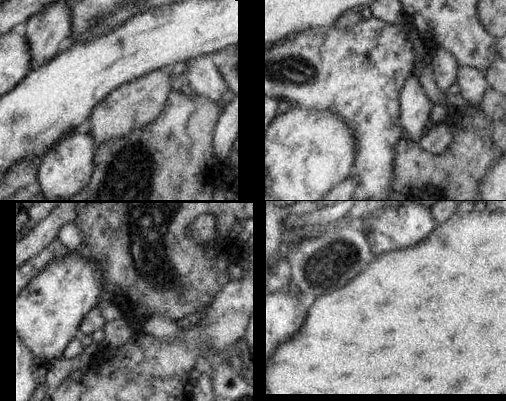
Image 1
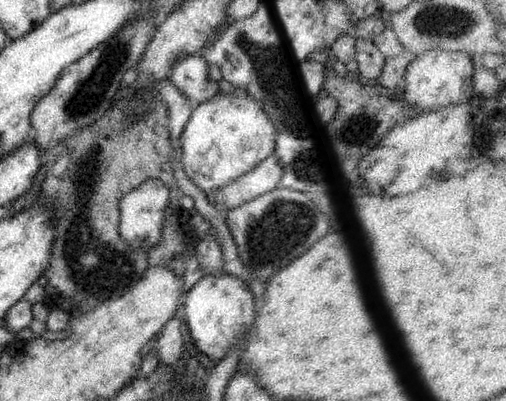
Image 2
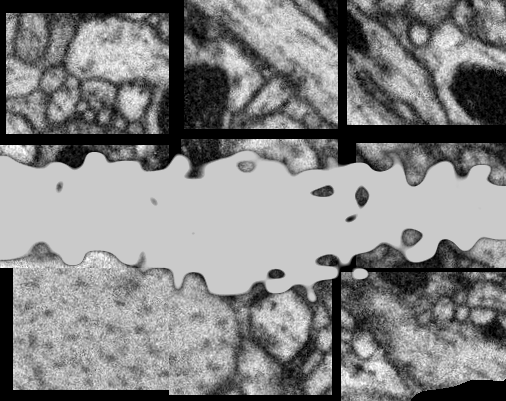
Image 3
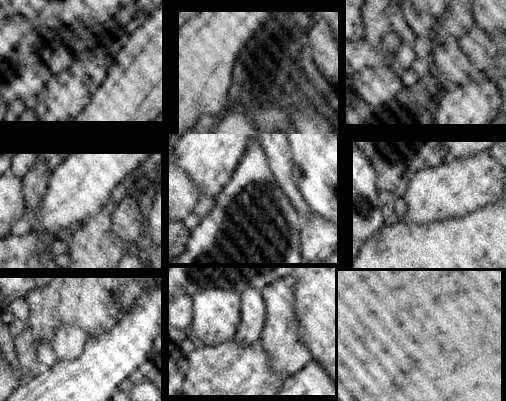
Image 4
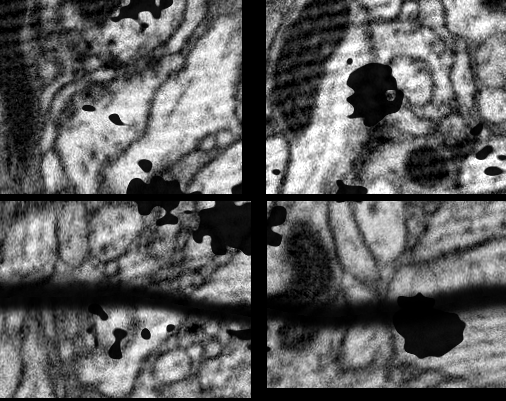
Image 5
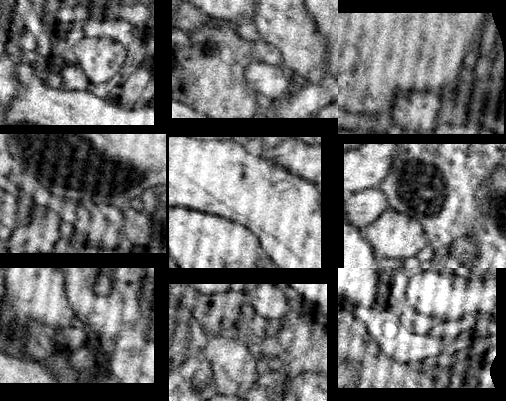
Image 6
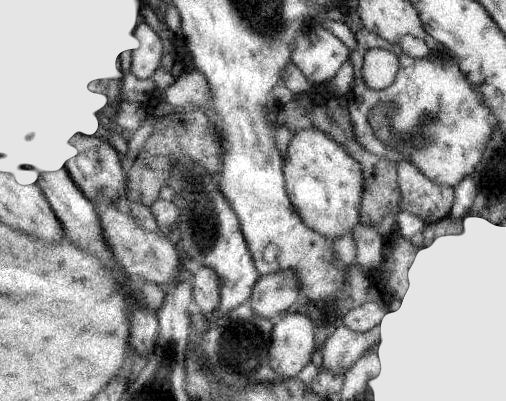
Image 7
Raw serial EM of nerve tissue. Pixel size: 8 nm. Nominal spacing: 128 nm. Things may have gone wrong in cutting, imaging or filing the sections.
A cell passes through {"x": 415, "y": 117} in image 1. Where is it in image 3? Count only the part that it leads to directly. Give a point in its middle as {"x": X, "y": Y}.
{"x": 132, "y": 100}

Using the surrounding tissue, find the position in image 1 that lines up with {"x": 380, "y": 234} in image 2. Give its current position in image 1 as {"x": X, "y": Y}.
{"x": 489, "y": 249}

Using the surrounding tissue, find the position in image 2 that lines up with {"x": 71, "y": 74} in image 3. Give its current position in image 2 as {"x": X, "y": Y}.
{"x": 359, "y": 34}

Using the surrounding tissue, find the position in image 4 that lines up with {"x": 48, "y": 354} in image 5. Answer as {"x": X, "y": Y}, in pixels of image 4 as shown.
{"x": 12, "y": 387}

